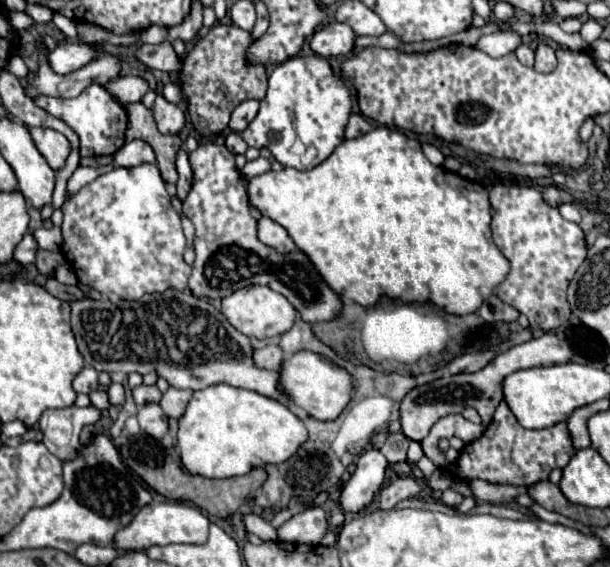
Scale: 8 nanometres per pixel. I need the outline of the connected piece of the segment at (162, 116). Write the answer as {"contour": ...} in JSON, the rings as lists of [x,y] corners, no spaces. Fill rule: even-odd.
{"contour":[[[157,96],[153,106],[153,116],[155,116],[159,132],[163,134],[177,134],[185,126],[183,110],[177,104],[167,102],[163,96]]]}

